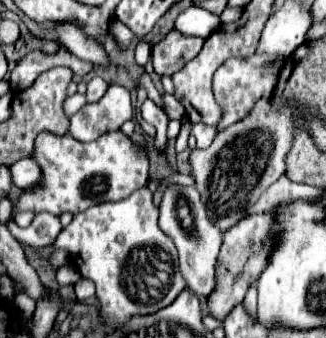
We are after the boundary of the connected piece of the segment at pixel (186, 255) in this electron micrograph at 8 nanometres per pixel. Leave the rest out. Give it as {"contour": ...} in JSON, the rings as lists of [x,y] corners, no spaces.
{"contour":[[[171,186],[165,190],[161,200],[159,228],[175,242],[179,250],[181,274],[187,282],[187,288],[201,298],[209,298],[215,290],[215,266],[223,242],[223,232],[213,220],[209,220],[205,204],[193,186]]]}

